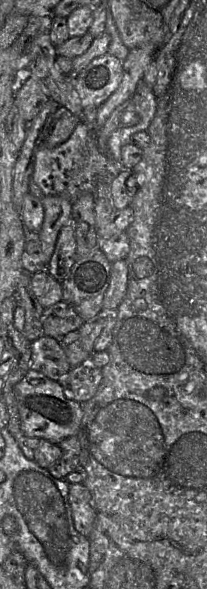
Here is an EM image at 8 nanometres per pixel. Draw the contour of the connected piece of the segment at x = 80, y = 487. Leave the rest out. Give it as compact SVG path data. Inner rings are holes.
M82 483L72 484L69 490L69 501L77 531L83 536L89 537L96 519L90 491Z

